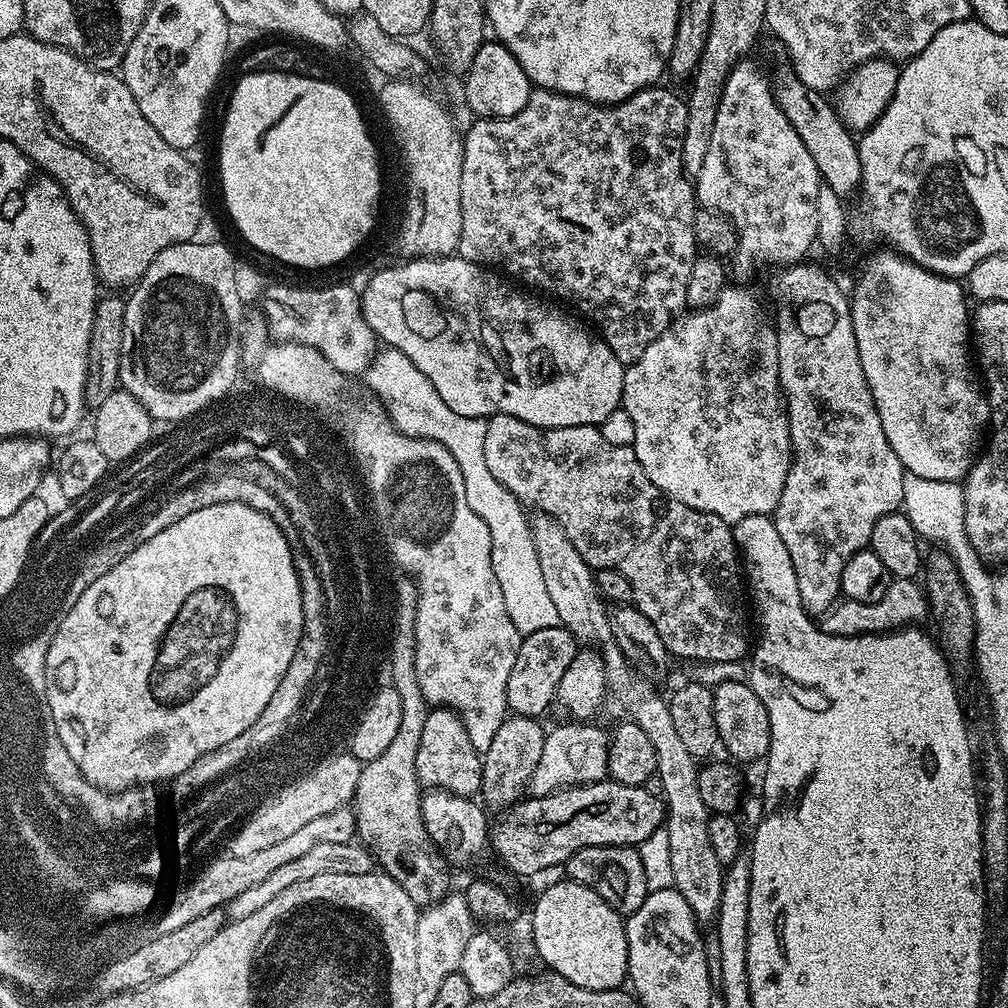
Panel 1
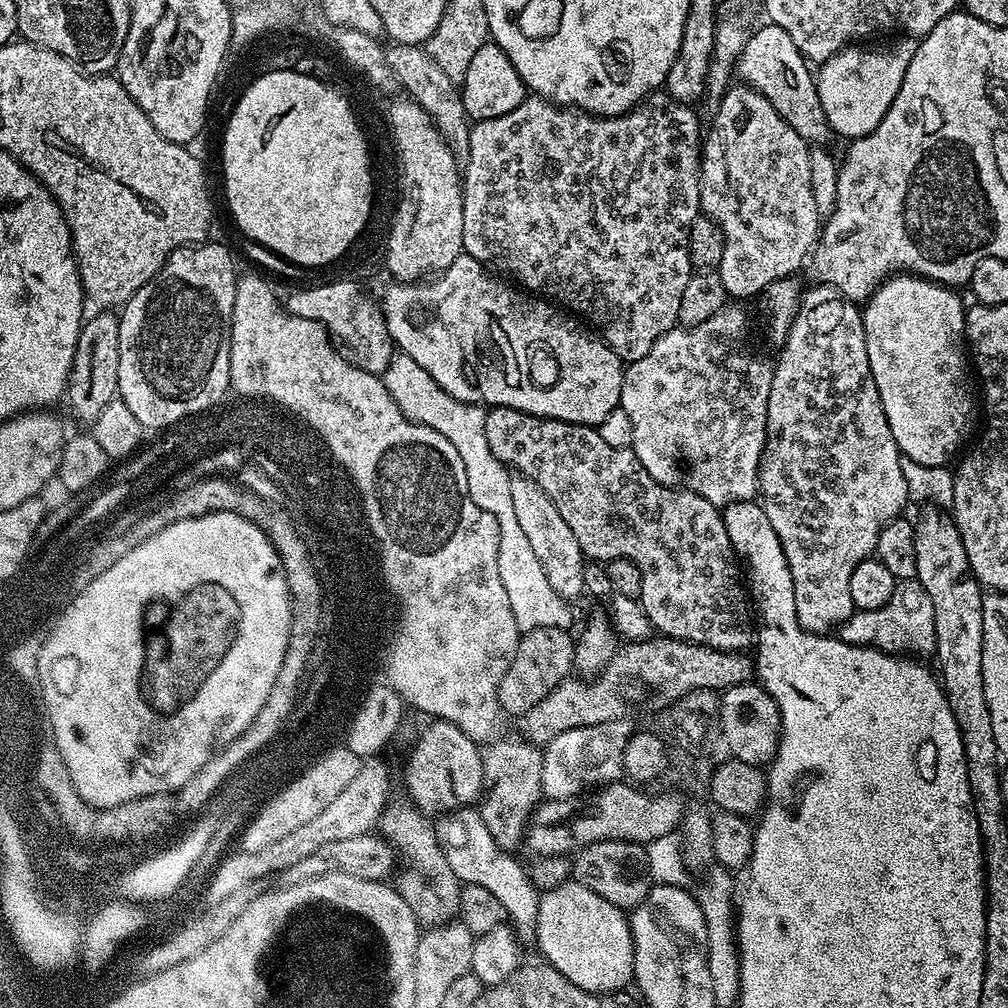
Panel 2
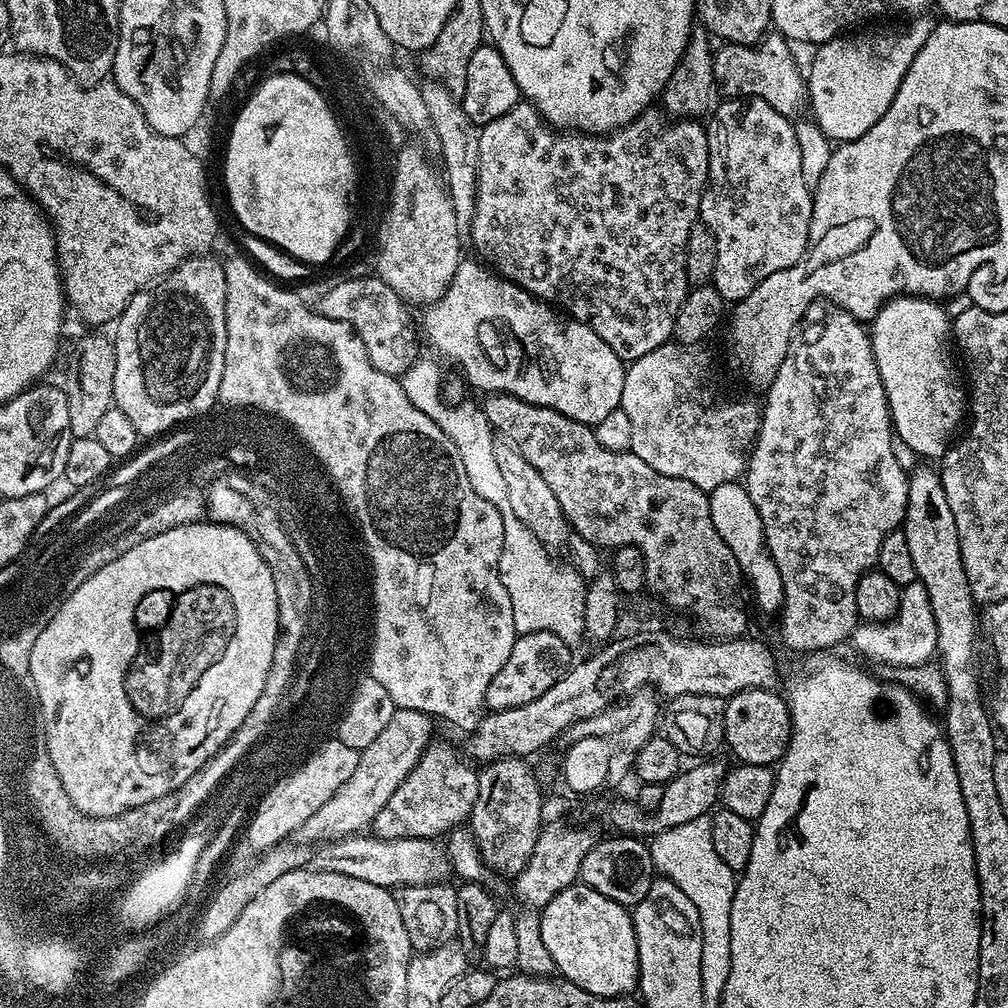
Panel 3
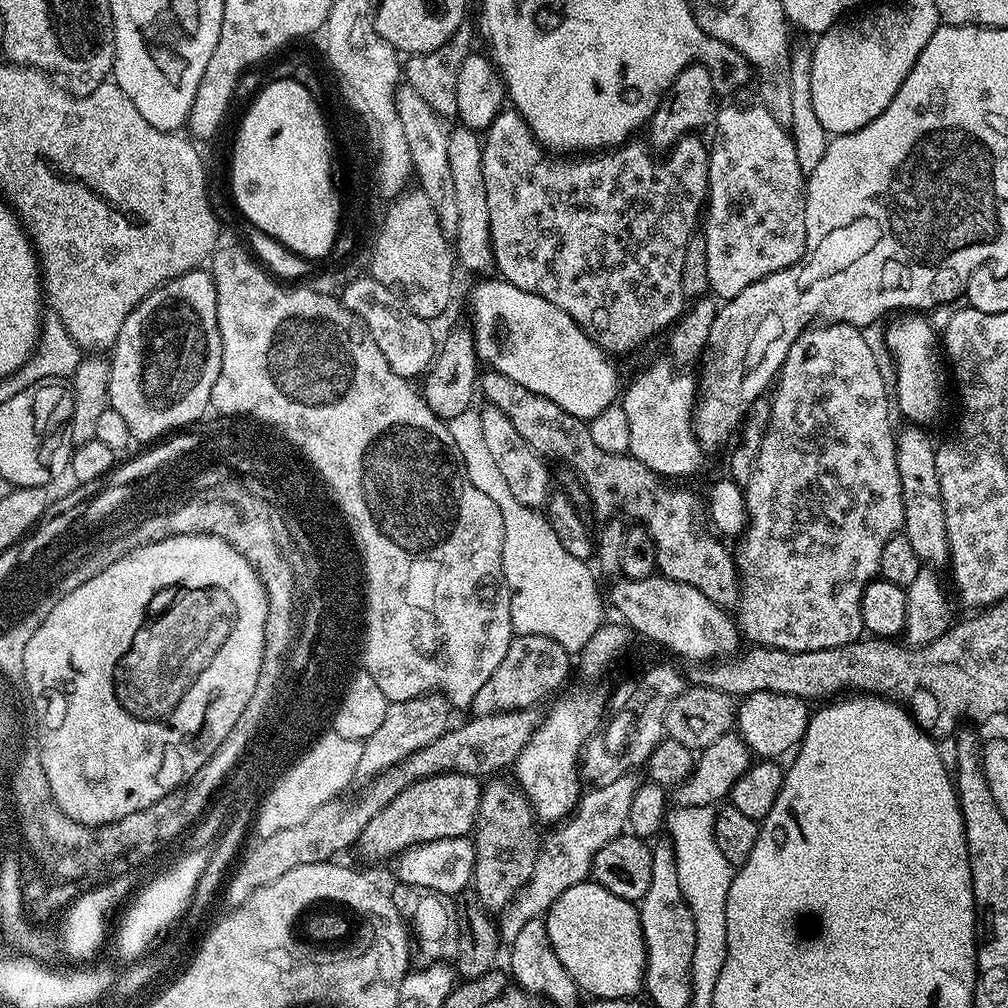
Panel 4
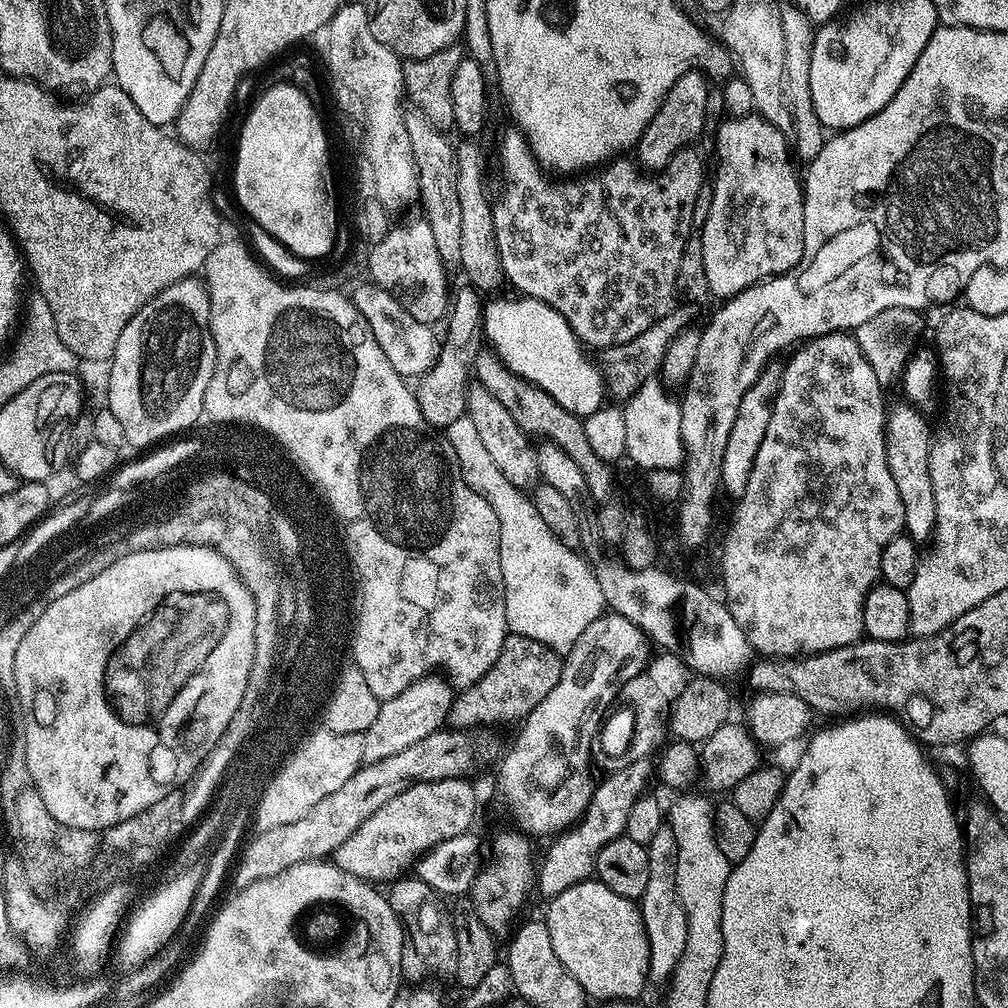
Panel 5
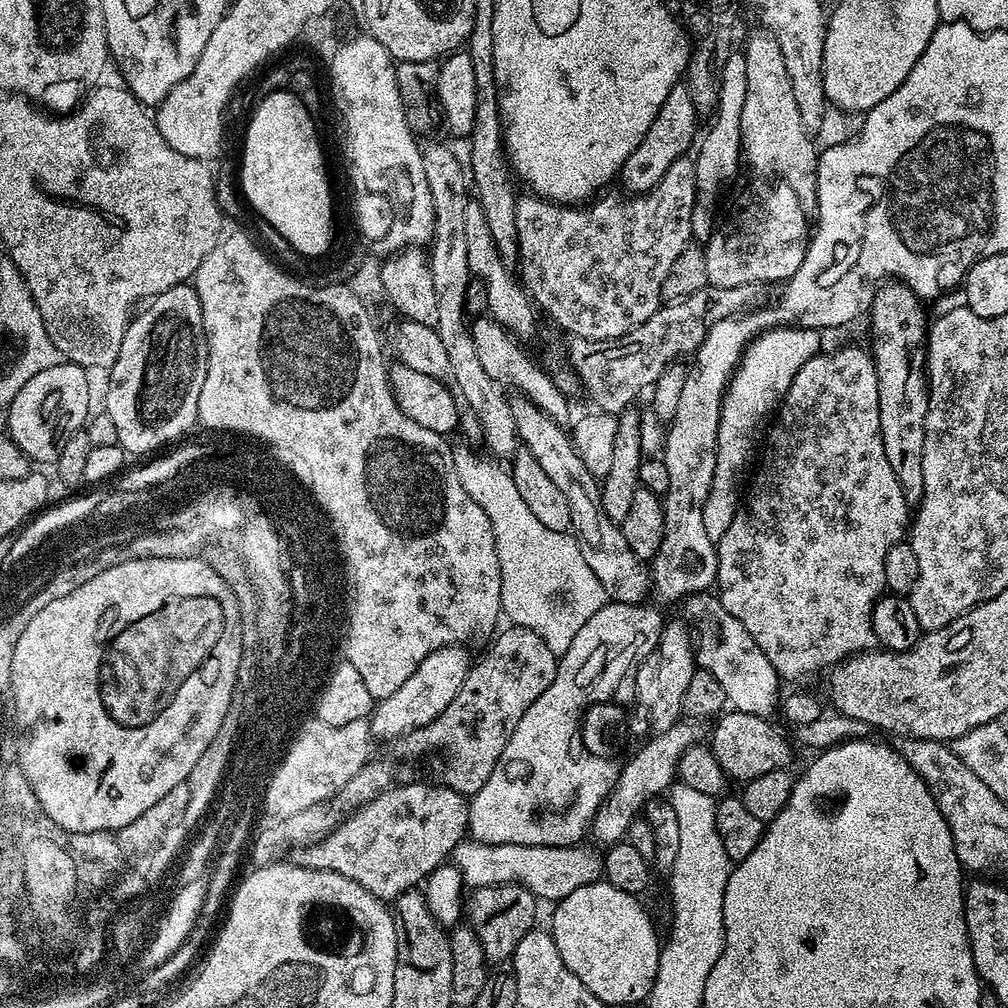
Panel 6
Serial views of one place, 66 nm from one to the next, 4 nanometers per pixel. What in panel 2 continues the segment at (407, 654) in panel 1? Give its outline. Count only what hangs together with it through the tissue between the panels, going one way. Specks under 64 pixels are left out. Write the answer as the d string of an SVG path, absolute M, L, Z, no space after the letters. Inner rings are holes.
M393 799L380 815L378 832L392 845L397 857L403 860L395 873L394 887L398 894L402 894L402 902L410 906L416 923L432 929L455 921L460 910L462 885L454 870L450 870L446 854L442 854L442 846L438 846L433 821L411 799Z

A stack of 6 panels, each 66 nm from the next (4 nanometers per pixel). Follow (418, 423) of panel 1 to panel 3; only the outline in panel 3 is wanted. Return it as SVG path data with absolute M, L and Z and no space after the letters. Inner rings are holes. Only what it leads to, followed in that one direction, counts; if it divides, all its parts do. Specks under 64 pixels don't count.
M417 358L415 362L399 377L406 398L426 414L458 446L458 455L462 458L462 466L466 466L466 478L470 478L470 486L474 486L474 494L494 502L498 514L502 514L502 554L498 562L498 570L502 578L502 586L506 586L506 594L510 594L510 606L514 610L514 626L517 633L550 630L550 634L558 634L568 645L576 646L579 640L585 639L584 632L584 591L586 581L567 563L559 564L553 553L544 547L535 534L520 522L510 507L510 498L506 498L506 482L502 479L496 457L497 439L494 437L490 422L486 418L483 407L479 403L449 402L445 399L442 387L442 375L437 361Z

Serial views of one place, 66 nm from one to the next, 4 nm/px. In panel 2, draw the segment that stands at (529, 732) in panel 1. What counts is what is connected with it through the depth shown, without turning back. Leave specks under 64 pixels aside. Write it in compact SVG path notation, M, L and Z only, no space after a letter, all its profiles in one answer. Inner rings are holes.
M508 736L505 740L493 739L487 745L489 748L485 747L482 752L484 791L478 800L478 811L496 845L505 850L516 850L512 848L519 849L523 845L532 811L541 803L543 797L541 745L516 736Z

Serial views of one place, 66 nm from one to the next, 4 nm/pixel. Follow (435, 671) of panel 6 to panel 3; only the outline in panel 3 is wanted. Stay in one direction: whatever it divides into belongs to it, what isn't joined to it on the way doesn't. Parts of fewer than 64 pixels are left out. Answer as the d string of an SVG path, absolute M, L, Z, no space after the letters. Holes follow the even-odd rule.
M397 709L390 718L390 725L378 734L373 743L361 749L354 774L334 792L334 796L324 806L299 826L294 833L295 841L312 846L314 842L333 842L363 831L366 825L369 827L375 821L378 811L382 810L390 800L390 795L409 776L410 770L431 744L432 724L433 719L424 712Z

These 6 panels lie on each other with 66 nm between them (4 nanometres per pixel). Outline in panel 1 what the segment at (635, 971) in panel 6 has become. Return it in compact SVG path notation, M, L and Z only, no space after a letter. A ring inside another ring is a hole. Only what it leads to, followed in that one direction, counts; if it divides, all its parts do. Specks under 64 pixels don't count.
M567 878L561 879L561 881L561 884L550 885L549 888L537 898L536 905L532 908L532 940L536 943L537 954L548 963L547 967L551 969L551 971L557 972L559 976L566 978L570 982L574 982L574 986L589 988L592 992L620 988L628 976L627 930L625 928L625 921L622 919L620 913L615 912L602 898L598 898L598 894L594 894L594 890L590 890L581 884L575 884L573 880Z

